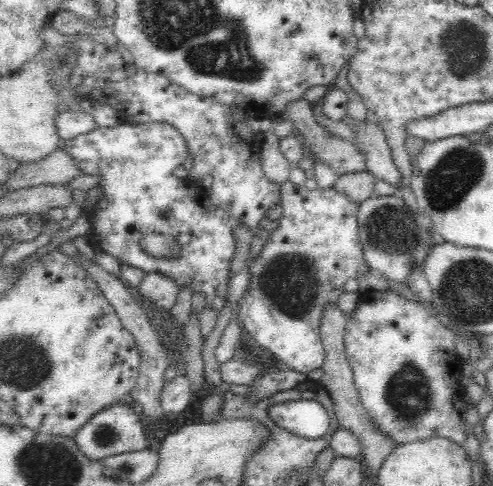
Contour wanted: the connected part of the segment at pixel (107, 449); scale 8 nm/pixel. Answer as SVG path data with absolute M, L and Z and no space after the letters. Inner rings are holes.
M116 402L112 406L107 406L102 412L96 412L76 434L74 441L80 451L91 459L102 461L106 457L122 454L123 452L134 452L144 450L151 446L149 444L149 433L146 431L145 423L141 415L136 414L132 409L133 404L128 405L122 402Z

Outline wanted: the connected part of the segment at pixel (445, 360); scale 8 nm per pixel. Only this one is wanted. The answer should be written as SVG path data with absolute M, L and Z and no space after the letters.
M369 290L368 292L361 294L358 304L353 310L353 315L347 319L347 327L344 331L343 341L345 344L345 353L352 369L352 376L354 377L355 386L364 405L364 409L368 411L370 419L378 425L378 429L388 435L390 439L396 441L399 445L402 443L426 440L435 436L444 437L450 439L460 445L466 438L465 426L465 414L468 410L467 402L465 402L465 390L461 386L460 380L463 378L462 365L466 362L458 355L454 348L455 334L450 331L446 326L442 325L440 321L432 315L431 310L422 302L416 300L407 300L400 297L393 291L382 290Z

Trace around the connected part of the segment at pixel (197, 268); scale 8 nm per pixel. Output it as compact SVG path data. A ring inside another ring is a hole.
M120 122L115 128L97 127L87 134L66 140L65 150L73 157L75 164L78 164L82 175L102 176L102 181L98 185L102 185L104 192L89 215L90 227L86 233L91 245L112 255L120 263L140 268L144 273L159 272L171 278L180 288L187 286L191 288L192 293L200 292L205 302L219 315L228 300L227 277L230 276L230 264L238 248L234 228L238 228L243 222L226 213L224 209L214 206L207 194L202 196L200 206L202 192L188 190L194 182L174 178L175 168L183 165L184 159L189 156L184 136L168 123L138 123L138 126L132 126ZM149 232L174 236L183 248L183 254L178 259L154 259L140 247L140 238Z

